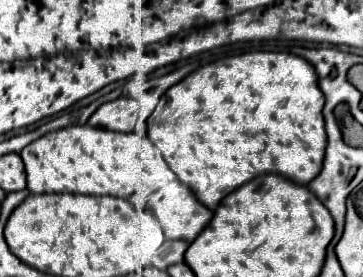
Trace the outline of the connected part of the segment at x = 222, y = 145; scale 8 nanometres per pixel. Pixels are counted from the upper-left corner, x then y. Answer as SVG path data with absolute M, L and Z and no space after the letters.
M247 52L247 54L239 54L239 56L227 56L221 60L215 60L195 72L191 72L187 78L183 78L179 84L171 86L163 98L159 100L157 108L153 110L153 114L147 120L147 136L149 140L153 140L153 144L161 150L165 162L169 164L169 168L177 174L177 178L189 186L193 190L193 194L197 196L197 200L201 200L201 204L205 204L209 210L215 210L217 204L233 190L237 190L241 184L253 180L259 174L281 174L293 182L299 184L309 184L321 170L323 166L323 158L325 158L325 146L327 146L327 134L325 134L325 120L323 120L323 106L325 106L325 96L323 92L317 88L317 74L315 68L293 54L287 52Z

